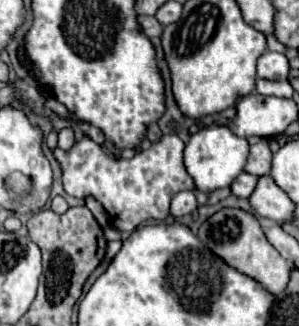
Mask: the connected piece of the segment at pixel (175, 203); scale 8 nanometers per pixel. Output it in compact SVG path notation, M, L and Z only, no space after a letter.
M178 192L172 198L172 210L170 210L170 214L174 218L192 214L194 210L196 210L196 196L194 196L194 192Z

